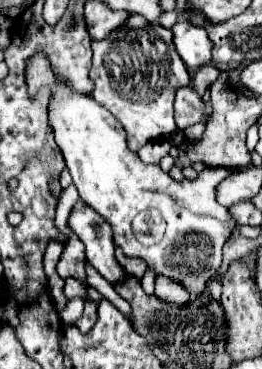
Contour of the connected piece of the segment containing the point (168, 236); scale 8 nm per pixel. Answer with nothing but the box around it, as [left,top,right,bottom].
[26,55,236,295]

